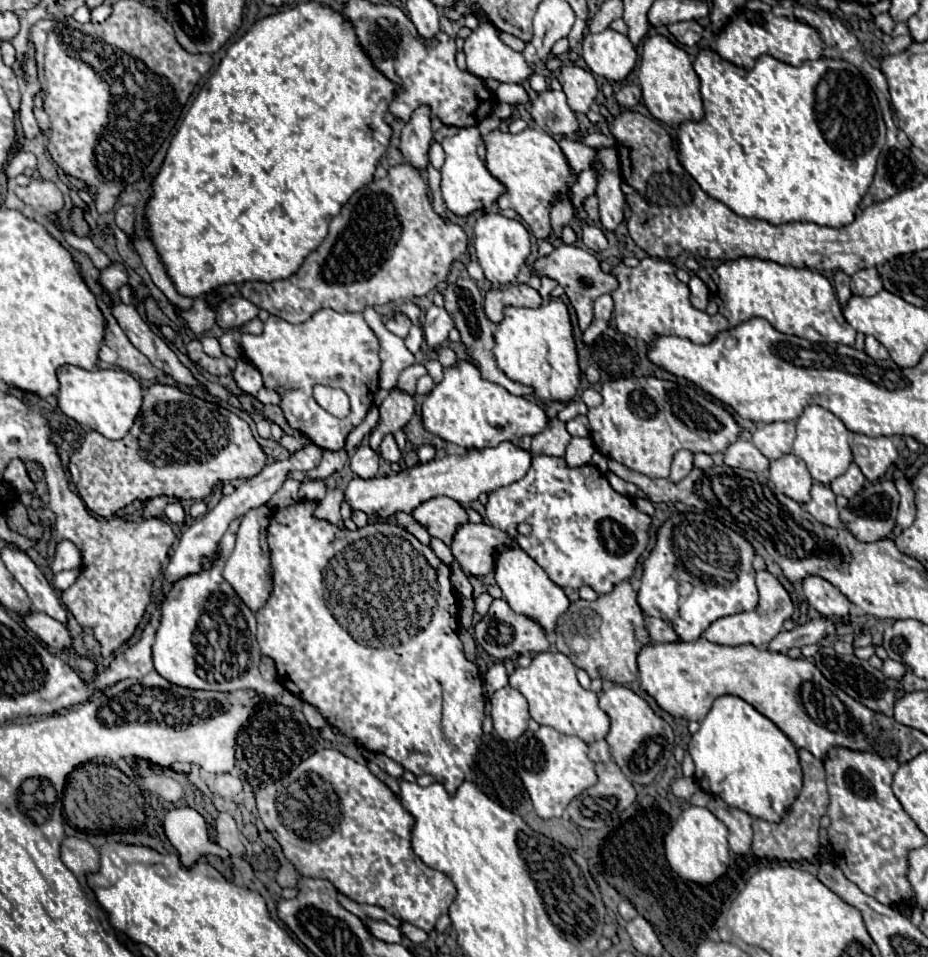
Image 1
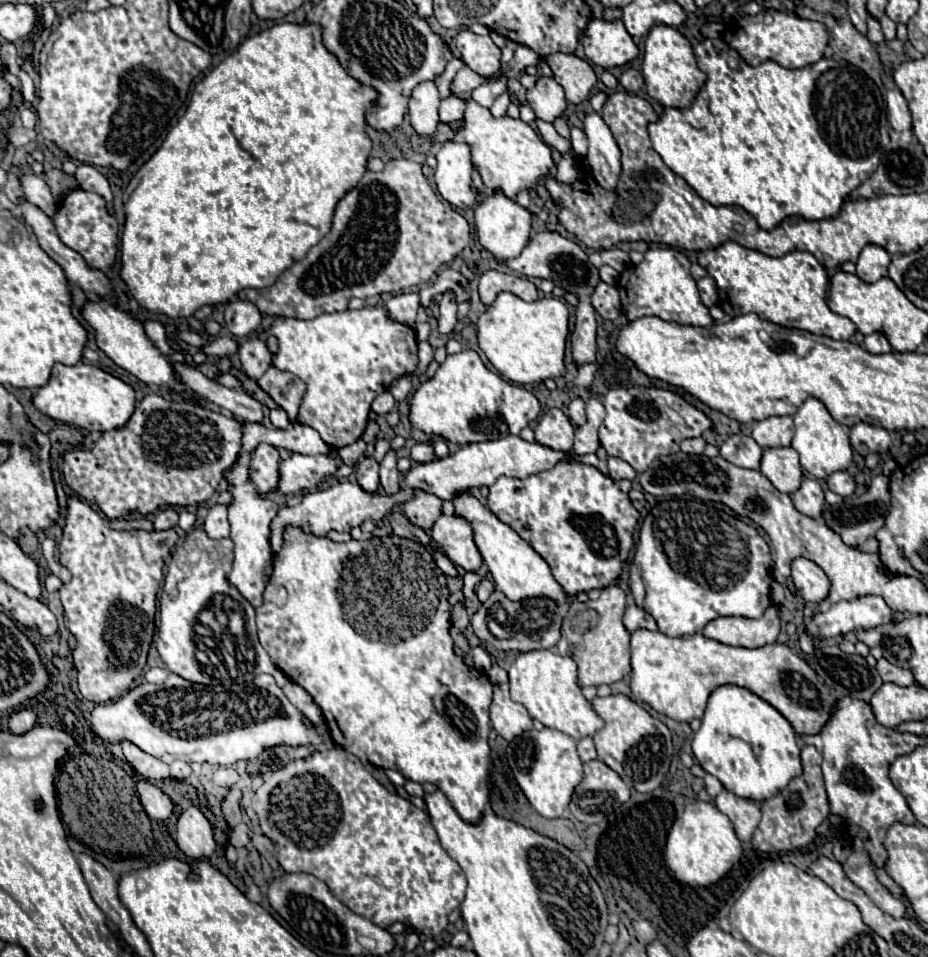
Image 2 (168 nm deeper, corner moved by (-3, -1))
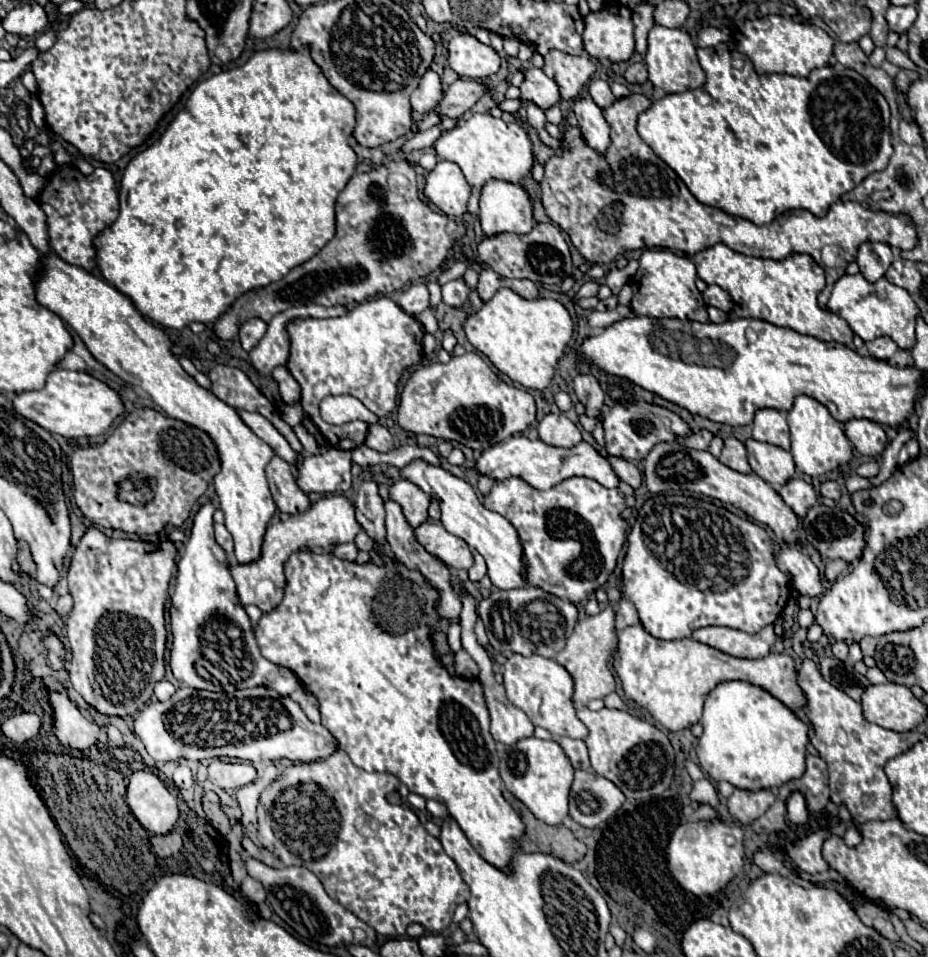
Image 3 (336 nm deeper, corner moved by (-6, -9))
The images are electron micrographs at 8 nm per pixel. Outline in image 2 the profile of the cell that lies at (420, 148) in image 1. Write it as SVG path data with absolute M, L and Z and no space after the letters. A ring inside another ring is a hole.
M432 80L420 82L412 94L410 94L410 122L412 128L420 136L430 136L436 132L438 126L438 104L440 104L440 94L438 88Z

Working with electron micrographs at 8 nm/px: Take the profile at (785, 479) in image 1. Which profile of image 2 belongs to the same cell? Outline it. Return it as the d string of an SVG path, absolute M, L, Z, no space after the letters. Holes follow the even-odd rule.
M766 448L762 452L760 472L780 490L792 494L802 482L802 468L794 448Z

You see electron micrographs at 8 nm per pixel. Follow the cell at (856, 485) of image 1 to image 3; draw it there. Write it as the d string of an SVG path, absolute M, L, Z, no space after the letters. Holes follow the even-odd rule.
M827 480L821 484L821 496L831 498L831 500L839 500L841 498L841 486L833 480Z

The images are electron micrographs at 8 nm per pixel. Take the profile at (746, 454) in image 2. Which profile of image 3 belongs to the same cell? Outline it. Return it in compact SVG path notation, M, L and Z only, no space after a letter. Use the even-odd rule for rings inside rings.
M727 438L725 440L725 446L723 446L723 452L719 456L719 460L737 470L737 472L743 472L743 474L749 474L751 472L751 466L747 462L747 450L745 450L745 444L739 442L737 438Z

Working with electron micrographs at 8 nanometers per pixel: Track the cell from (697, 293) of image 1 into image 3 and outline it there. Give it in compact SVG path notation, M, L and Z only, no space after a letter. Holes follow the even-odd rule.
M707 286L707 290L703 292L703 302L707 306L715 306L715 308L719 308L723 312L729 312L731 306L733 306L731 296L725 290L721 290L719 286Z

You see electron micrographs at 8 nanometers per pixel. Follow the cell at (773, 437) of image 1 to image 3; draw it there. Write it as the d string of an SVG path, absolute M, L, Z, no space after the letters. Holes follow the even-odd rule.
M771 408L757 410L753 420L753 438L789 450L789 426L787 426L785 412L771 410Z

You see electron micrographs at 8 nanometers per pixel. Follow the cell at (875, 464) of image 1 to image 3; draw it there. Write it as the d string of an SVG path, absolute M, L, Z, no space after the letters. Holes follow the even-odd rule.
M849 420L845 424L845 436L865 456L877 456L889 444L883 428L871 420Z

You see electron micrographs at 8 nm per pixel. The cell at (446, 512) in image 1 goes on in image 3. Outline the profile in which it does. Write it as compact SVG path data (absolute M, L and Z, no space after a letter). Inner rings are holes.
M401 480L401 482L395 482L391 486L391 498L395 502L399 502L403 506L403 514L407 518L407 522L417 528L421 526L423 522L427 522L429 518L429 504L431 504L431 498L429 494L425 494L417 484L409 482L409 480Z

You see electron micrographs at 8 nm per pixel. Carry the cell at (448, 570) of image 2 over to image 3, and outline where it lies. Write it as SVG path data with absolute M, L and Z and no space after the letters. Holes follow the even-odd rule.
M465 588L461 590L461 604L463 604L463 608L461 608L461 628L463 628L461 640L463 640L463 648L471 654L471 658L477 662L477 666L479 666L479 670L481 670L481 674L479 674L479 682L483 684L483 690L485 690L485 702L487 702L489 714L491 714L491 734L493 734L493 738L495 738L497 742L503 742L503 744L511 746L511 744L519 742L521 738L529 738L529 736L533 736L533 730L535 730L535 728L533 728L529 716L527 716L523 710L515 708L515 706L507 700L507 694L505 694L503 684L497 684L497 682L495 682L495 678L493 678L493 664L491 664L487 652L477 644L477 638L475 638L477 602L473 600L473 596L471 596Z

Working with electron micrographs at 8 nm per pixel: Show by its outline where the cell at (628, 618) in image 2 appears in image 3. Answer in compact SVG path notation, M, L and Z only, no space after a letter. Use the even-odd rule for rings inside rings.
M621 600L621 602L617 604L617 612L615 612L615 614L617 614L617 632L625 630L627 626L637 626L637 624L641 624L635 606L633 606L629 600Z

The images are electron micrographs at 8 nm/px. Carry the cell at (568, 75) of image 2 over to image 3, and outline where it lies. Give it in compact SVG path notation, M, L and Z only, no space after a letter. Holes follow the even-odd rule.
M551 50L545 56L543 72L557 82L563 100L575 100L581 94L583 86L591 80L595 64L583 56L571 56L561 50Z

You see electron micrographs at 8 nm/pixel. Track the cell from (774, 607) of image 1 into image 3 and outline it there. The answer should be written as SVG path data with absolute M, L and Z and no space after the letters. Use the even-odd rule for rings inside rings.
M773 624L765 626L757 634L747 634L747 632L723 628L723 626L707 626L707 628L695 630L693 640L713 646L737 658L765 658L771 652L771 648L777 644L779 636Z

